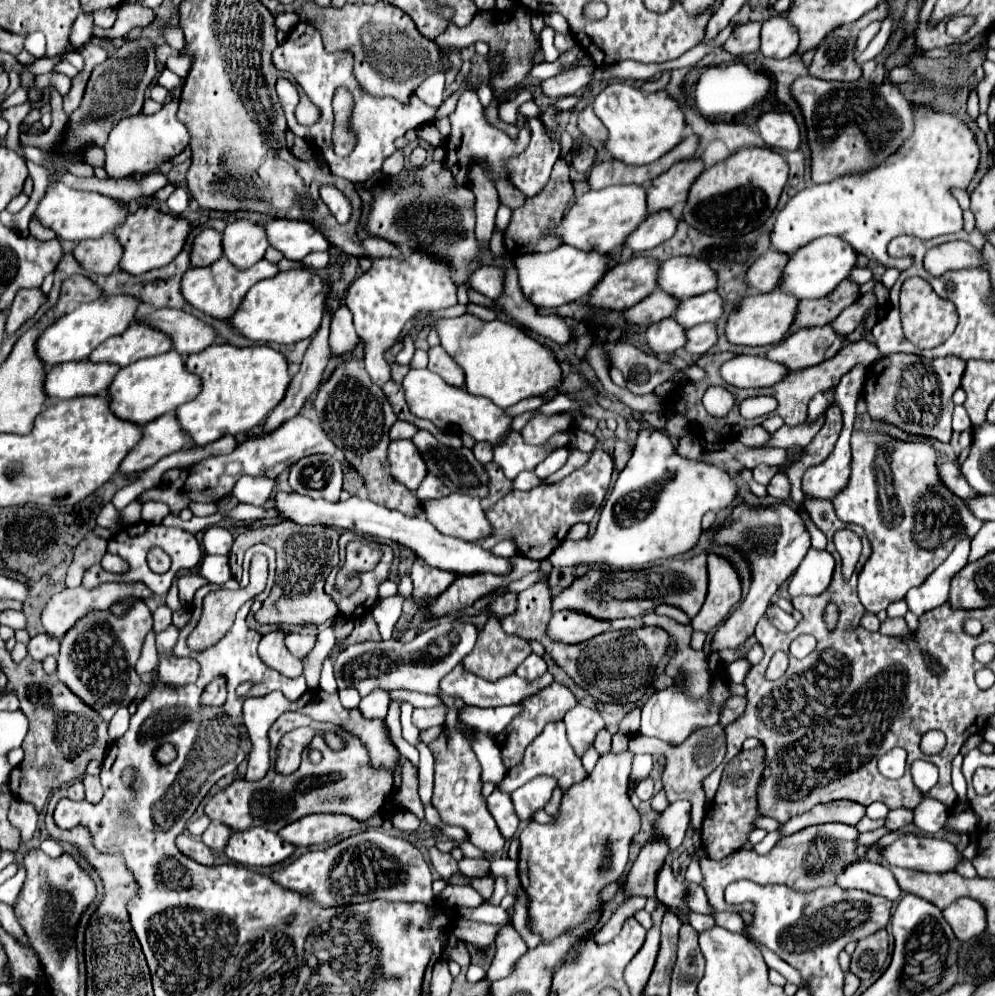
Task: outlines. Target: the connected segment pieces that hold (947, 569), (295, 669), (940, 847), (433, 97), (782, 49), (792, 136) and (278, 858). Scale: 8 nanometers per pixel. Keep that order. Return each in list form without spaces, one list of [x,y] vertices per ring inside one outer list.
[[[959,540],[959,544],[949,554],[949,558],[933,572],[929,582],[925,582],[921,588],[913,588],[905,596],[905,602],[915,616],[921,616],[921,614],[925,614],[925,610],[929,612],[947,602],[949,580],[967,564],[969,542],[971,540]]]
[[[281,630],[265,634],[259,642],[257,654],[269,668],[273,668],[279,674],[285,674],[289,678],[297,678],[303,672],[303,664],[301,664],[301,660],[297,660],[295,656],[291,656],[287,652],[287,648],[283,646],[283,638],[285,638],[285,634]]]
[[[907,834],[893,844],[883,846],[879,852],[891,866],[921,872],[949,872],[955,870],[955,864],[963,858],[949,842],[915,834]]]
[[[433,74],[415,90],[415,94],[429,106],[441,106],[443,104],[443,88],[445,88],[445,76]]]
[[[773,16],[763,22],[759,52],[765,58],[775,58],[775,60],[789,58],[791,54],[795,54],[797,44],[799,44],[797,32],[793,32],[793,28],[789,28],[787,18]]]
[[[767,112],[757,120],[755,126],[767,146],[783,148],[783,150],[797,150],[801,132],[799,132],[799,126],[791,114]]]
[[[259,826],[233,832],[225,846],[225,854],[243,866],[273,866],[287,860],[293,852],[293,844],[287,844],[279,834]]]

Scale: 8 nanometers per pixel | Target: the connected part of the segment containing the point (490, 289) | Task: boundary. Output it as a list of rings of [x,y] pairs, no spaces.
[[[479,266],[469,274],[469,284],[479,294],[495,300],[501,294],[501,272],[497,272],[493,266]]]

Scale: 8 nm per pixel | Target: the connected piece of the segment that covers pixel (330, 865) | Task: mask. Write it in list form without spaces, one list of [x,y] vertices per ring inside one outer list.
[[[377,828],[341,840],[335,846],[309,850],[287,866],[271,872],[271,880],[299,894],[311,896],[319,906],[351,906],[377,898],[389,902],[423,902],[435,906],[431,870],[421,852],[407,840],[389,836]]]

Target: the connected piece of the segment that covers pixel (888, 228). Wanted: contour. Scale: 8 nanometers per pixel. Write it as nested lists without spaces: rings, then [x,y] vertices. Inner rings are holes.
[[[923,108],[913,112],[915,114],[915,132],[911,140],[907,140],[895,156],[891,156],[885,164],[875,168],[873,172],[865,172],[863,176],[841,176],[827,184],[815,184],[811,188],[805,188],[797,192],[787,206],[779,212],[775,226],[771,230],[771,246],[779,252],[793,254],[797,248],[809,244],[815,238],[821,236],[839,236],[849,246],[853,246],[855,252],[867,256],[869,260],[875,260],[883,264],[885,268],[897,268],[905,270],[913,260],[909,258],[891,258],[887,254],[887,244],[901,236],[917,236],[921,240],[929,240],[943,234],[953,234],[963,228],[963,212],[951,196],[951,188],[965,190],[969,182],[973,180],[977,166],[979,166],[979,146],[975,142],[973,132],[959,122],[953,114],[945,114],[933,108]]]

